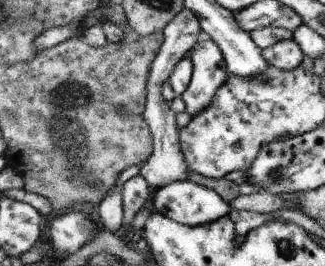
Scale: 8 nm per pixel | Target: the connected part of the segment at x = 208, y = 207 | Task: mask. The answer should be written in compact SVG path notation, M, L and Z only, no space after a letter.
M189 180L174 181L157 189L154 211L188 227L206 225L231 212L216 191Z

